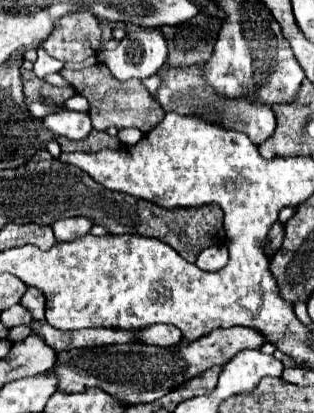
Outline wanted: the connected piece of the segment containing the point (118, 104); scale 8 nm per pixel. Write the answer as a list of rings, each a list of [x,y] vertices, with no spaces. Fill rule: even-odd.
[[[95,64],[85,70],[61,70],[61,76],[75,88],[77,94],[85,96],[89,100],[89,116],[93,120],[95,130],[107,130],[111,126],[115,128],[129,128],[135,126],[143,134],[151,132],[165,116],[163,108],[153,100],[153,96],[147,92],[147,88],[141,84],[141,80],[127,80],[121,82],[117,80],[105,64]]]

